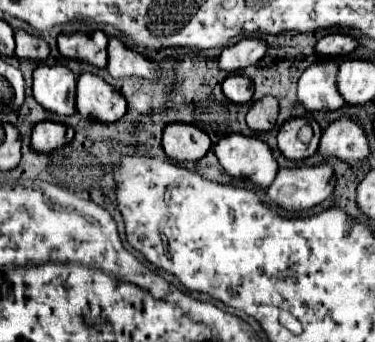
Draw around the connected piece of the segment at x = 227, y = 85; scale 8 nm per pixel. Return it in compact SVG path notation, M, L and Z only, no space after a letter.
M230 76L224 80L222 84L222 92L226 94L226 98L234 104L246 104L252 100L252 94L254 94L254 86L252 86L252 80L246 78L246 76Z

